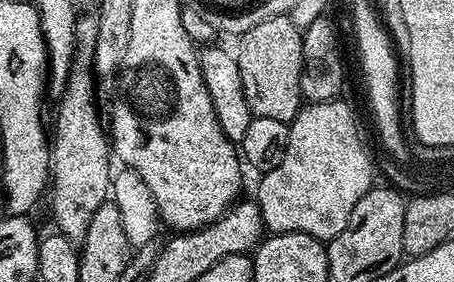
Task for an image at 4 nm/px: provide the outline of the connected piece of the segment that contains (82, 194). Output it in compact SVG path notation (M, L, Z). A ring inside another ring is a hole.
M90 16L77 17L76 20L76 55L68 73L64 90L58 95L60 102L56 106L56 134L51 137L50 144L50 194L52 190L52 218L56 221L55 229L73 240L82 240L86 236L86 228L90 228L90 220L94 220L94 212L103 202L109 201L110 183L114 173L108 167L110 159L110 138L106 133L106 122L100 119L100 106L96 103L96 83L98 78L93 73L92 57L95 54L95 40L98 37L98 18Z

